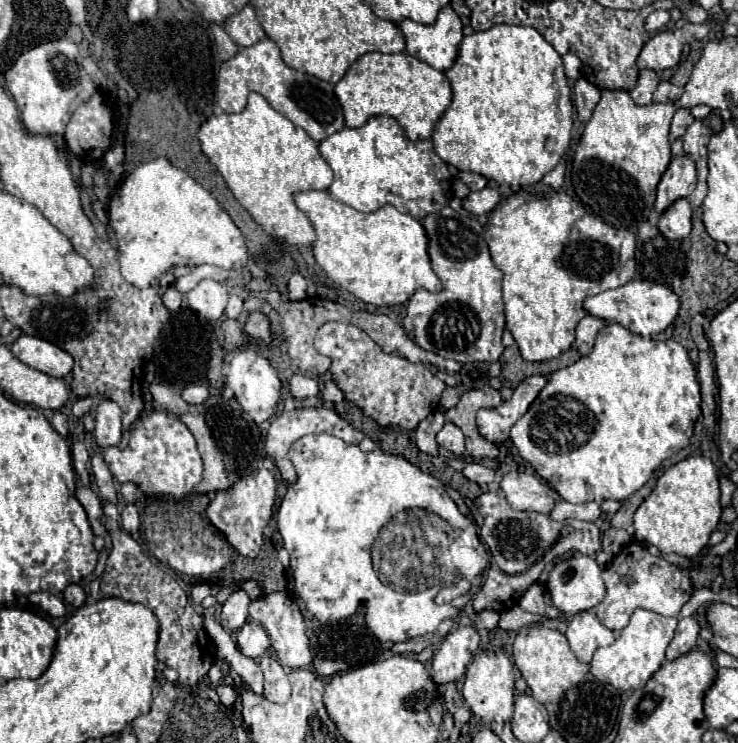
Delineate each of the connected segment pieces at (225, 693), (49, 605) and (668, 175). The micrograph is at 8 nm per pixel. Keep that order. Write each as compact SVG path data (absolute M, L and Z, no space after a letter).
M217 685L215 691L225 707L233 707L233 703L237 701L237 691L231 685Z
M47 591L29 595L29 603L35 605L35 607L39 607L41 611L49 613L51 617L63 617L63 615L65 615L65 605L63 605L63 601L61 601L59 597L55 597L53 593L47 593Z
M683 153L673 157L657 185L657 201L655 201L657 213L663 213L679 197L689 197L695 189L695 183L697 183L697 171L691 155Z

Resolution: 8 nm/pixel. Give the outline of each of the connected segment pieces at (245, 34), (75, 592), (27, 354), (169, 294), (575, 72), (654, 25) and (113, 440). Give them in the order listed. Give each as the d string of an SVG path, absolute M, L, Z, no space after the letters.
M245 5L239 13L231 15L225 21L223 29L239 47L249 47L265 37L265 31L263 31L263 27L255 15L255 9L251 5Z
M67 585L67 589L63 591L63 601L75 609L79 609L85 603L85 591L79 585Z
M21 335L11 345L11 353L25 365L29 365L41 373L47 373L51 377L65 377L73 369L73 359L69 353L65 353L57 345L37 339L37 337Z
M169 287L165 293L163 293L163 305L169 309L169 311L177 311L179 309L179 305L181 305L181 299L183 299L183 295L175 289L175 287Z
M563 55L563 67L565 67L565 75L569 79L579 79L579 67L581 67L581 61L577 55Z
M657 9L657 11L653 11L653 13L645 19L645 29L647 29L649 33L655 33L655 31L659 31L661 27L665 27L667 21L669 21L669 13L667 13L665 9Z
M105 399L99 403L97 407L97 415L95 415L95 441L101 449L111 447L111 445L119 445L121 439L121 409L117 403Z

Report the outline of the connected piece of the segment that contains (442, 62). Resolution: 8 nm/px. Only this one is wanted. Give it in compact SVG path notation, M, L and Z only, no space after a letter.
M449 5L439 11L433 25L403 19L399 27L409 55L429 63L437 71L447 71L455 63L463 39L463 25Z

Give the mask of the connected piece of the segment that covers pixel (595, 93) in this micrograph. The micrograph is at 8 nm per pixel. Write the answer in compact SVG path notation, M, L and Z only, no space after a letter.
M579 79L575 83L575 87L573 87L573 103L575 103L577 117L579 117L581 123L589 121L593 107L599 103L599 97L601 97L601 91L595 85L591 85L589 81Z

